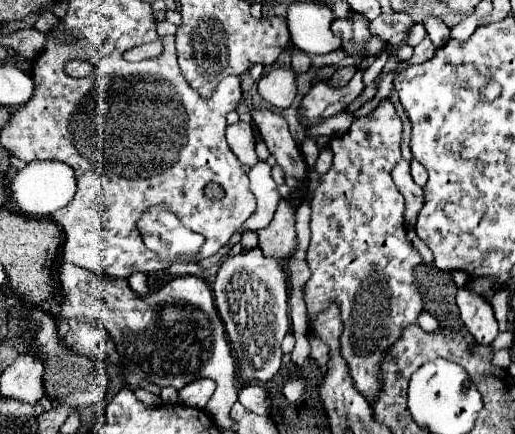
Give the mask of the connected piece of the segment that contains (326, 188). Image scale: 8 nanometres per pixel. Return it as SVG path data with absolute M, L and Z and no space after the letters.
M381 102L371 114L355 118L349 132L331 140L333 166L321 176L311 202L311 244L307 250L307 264L311 268L311 278L305 284L305 304L307 314L315 318L319 312L335 302L343 318L341 334L341 356L347 362L349 376L355 388L363 394L367 402L375 400L383 386L381 364L389 346L393 346L407 326L419 324L417 316L425 310L421 294L415 286L415 268L423 262L419 250L407 242L403 226L403 196L397 192L391 168L401 158L401 120L395 114L391 102Z

